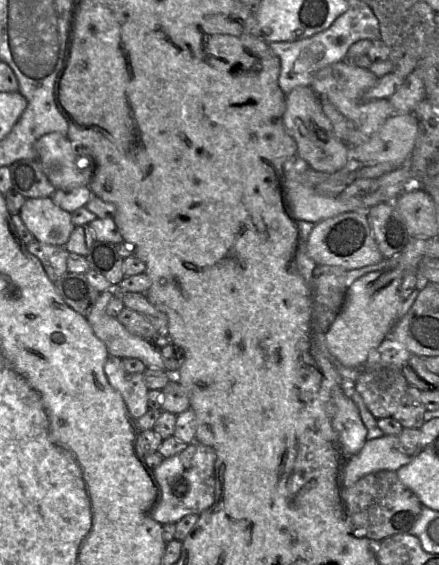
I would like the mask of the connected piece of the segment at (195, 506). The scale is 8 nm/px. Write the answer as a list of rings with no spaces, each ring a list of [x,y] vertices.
[[[198,442],[190,443],[182,452],[163,459],[153,471],[158,489],[153,519],[161,525],[176,524],[187,515],[199,515],[210,508],[215,501],[215,461],[214,449]]]

